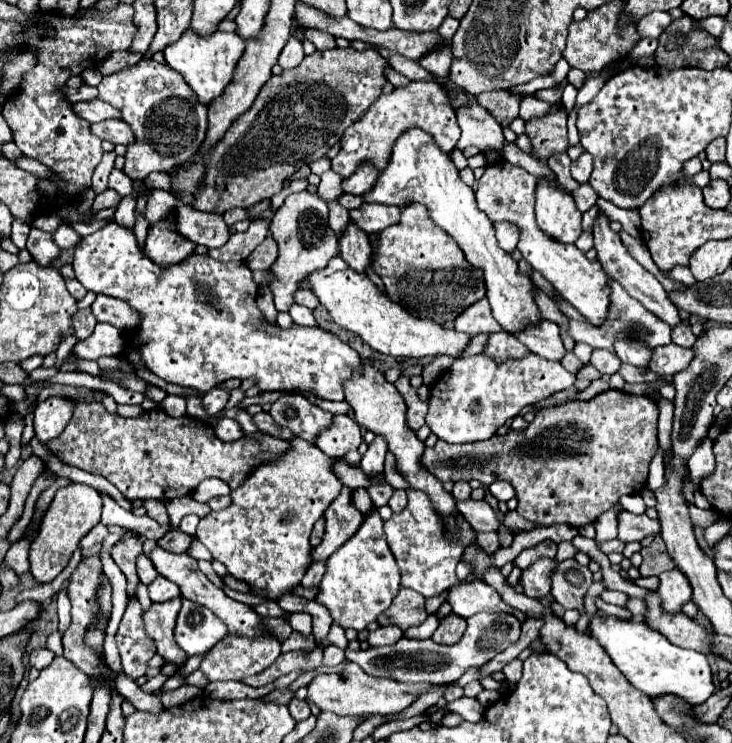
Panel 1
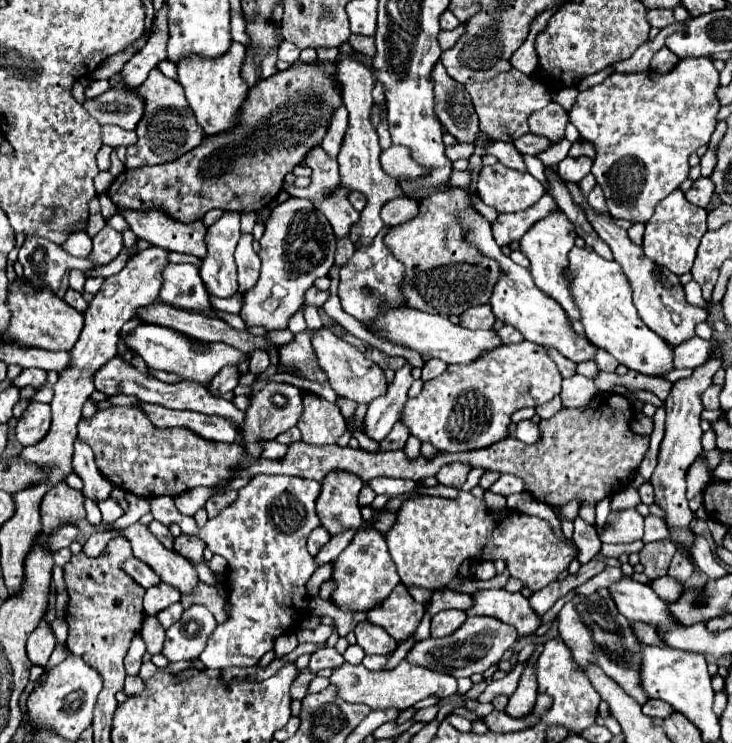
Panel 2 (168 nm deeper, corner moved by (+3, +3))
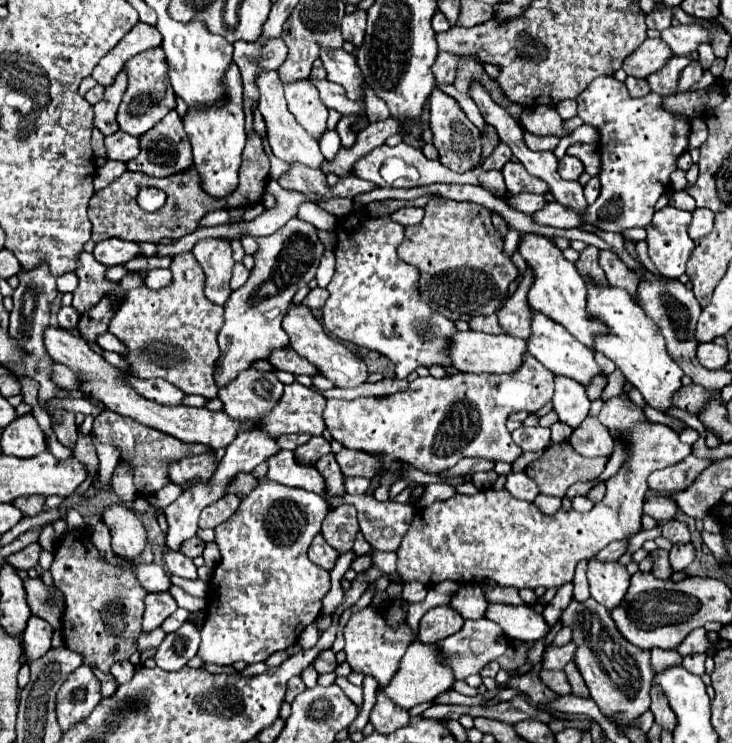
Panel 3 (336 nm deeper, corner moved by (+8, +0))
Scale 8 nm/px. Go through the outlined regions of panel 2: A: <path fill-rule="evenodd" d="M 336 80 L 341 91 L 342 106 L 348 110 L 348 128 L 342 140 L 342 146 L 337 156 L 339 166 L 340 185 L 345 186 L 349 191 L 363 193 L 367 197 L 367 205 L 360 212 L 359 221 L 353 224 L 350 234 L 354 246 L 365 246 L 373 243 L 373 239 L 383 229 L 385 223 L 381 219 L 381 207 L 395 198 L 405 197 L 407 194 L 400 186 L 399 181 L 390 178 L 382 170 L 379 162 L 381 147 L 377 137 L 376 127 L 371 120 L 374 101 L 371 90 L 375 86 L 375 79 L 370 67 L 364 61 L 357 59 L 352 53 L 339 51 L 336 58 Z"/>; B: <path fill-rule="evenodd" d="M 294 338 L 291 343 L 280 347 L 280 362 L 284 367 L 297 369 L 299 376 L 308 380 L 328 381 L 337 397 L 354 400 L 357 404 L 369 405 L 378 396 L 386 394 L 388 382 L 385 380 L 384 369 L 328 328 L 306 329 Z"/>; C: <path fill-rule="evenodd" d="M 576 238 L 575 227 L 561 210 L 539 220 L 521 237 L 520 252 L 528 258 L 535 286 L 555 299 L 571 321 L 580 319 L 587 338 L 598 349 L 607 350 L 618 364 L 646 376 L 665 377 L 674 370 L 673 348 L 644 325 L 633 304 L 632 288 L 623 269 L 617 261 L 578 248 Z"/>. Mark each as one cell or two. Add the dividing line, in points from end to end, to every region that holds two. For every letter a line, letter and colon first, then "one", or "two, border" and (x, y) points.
A: one
B: two, border (313, 330), (309, 337), (310, 346), (327, 380)
C: two, border (574, 245), (567, 253), (566, 273), (569, 290), (578, 307), (580, 318)

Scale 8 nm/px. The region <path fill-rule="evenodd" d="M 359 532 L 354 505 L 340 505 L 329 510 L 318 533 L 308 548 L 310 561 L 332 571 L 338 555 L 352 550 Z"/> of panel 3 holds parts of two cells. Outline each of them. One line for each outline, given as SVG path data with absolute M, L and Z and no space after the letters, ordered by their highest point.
M352 504L329 510L321 525L321 535L338 554L352 550L358 532L358 520Z
M318 533L313 541L311 541L308 548L308 555L312 563L319 565L319 567L326 569L326 571L332 571L339 554L324 540L323 535Z

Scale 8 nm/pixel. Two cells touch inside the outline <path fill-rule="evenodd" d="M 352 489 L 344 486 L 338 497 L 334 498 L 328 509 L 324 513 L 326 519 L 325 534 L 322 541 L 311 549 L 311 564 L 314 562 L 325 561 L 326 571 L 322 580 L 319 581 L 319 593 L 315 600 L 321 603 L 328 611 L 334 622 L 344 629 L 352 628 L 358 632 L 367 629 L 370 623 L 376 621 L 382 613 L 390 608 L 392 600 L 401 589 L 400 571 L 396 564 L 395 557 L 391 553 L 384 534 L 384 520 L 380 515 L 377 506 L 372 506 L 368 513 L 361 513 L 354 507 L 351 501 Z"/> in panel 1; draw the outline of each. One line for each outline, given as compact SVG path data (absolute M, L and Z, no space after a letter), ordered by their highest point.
M344 486L338 497L334 498L324 513L325 534L322 541L311 549L311 564L327 561L336 550L345 545L354 533L358 532L363 521L363 513L351 501L352 489Z
M372 506L368 513L363 514L358 532L325 562L326 571L317 586L319 593L315 600L326 607L333 621L344 629L363 632L390 608L392 600L401 589L400 571L388 546L383 526L384 520L377 506Z

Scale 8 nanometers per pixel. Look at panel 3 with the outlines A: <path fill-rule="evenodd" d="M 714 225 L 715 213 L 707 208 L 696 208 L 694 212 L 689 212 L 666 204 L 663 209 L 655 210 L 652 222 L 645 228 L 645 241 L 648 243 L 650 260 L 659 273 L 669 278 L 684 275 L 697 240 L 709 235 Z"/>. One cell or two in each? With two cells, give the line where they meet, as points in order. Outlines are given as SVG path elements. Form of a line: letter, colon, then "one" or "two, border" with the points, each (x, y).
A: two, border (692, 212), (687, 232), (695, 243)

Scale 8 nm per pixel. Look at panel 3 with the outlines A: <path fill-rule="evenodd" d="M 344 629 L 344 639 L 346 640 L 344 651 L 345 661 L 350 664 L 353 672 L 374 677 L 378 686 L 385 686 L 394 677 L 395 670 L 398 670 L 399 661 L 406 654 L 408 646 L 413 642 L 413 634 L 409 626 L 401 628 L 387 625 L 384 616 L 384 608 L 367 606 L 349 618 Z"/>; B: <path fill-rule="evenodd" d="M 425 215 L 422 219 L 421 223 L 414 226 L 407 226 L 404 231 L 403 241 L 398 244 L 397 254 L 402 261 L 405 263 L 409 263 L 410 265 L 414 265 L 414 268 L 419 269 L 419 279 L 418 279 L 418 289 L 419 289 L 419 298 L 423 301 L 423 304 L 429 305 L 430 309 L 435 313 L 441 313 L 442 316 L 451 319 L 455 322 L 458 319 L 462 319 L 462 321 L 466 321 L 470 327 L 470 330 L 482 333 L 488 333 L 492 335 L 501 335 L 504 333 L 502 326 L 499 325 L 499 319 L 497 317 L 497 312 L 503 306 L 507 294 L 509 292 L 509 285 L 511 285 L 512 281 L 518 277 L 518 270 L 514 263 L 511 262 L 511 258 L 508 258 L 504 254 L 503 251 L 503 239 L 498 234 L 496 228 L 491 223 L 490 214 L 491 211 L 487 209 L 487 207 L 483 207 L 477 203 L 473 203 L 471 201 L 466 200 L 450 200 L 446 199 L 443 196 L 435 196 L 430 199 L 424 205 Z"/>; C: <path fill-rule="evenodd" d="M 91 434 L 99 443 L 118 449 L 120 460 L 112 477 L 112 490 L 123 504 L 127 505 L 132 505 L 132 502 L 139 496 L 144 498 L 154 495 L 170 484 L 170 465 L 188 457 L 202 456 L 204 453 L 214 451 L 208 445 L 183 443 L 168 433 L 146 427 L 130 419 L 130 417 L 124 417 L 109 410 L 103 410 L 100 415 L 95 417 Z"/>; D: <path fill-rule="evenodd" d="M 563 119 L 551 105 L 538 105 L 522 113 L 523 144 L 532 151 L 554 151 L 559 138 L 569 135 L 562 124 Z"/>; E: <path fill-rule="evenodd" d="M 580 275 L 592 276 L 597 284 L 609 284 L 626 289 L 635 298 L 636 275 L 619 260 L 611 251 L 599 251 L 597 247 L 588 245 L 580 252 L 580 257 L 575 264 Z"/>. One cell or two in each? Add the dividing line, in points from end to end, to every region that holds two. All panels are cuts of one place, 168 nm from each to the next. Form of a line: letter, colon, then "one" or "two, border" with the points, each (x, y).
A: one
B: two, border (496, 314), (476, 314), (467, 322)
C: two, border (119, 464), (126, 463), (130, 467), (133, 487), (139, 495)
D: two, border (524, 130), (530, 130), (536, 134), (551, 134), (558, 138)
E: two, border (599, 251), (598, 263), (608, 282)

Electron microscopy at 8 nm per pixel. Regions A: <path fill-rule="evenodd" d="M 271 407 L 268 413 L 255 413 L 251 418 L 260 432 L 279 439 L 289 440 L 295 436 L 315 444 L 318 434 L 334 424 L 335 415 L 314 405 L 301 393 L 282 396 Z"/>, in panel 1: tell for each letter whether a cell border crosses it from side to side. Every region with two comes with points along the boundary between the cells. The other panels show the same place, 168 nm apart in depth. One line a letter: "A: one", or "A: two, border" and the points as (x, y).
A: two, border (269, 411), (269, 414), (276, 423), (282, 427), (287, 427), (295, 435)

